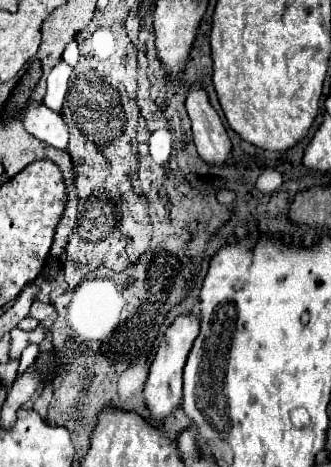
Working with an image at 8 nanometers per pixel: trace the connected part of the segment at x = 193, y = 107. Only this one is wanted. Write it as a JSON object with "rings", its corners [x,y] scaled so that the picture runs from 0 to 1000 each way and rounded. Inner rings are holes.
{"rings":[[[577,182],[559,225],[601,336],[631,353],[680,353],[704,336],[704,306],[656,233],[631,221],[625,195],[607,182]]]}

